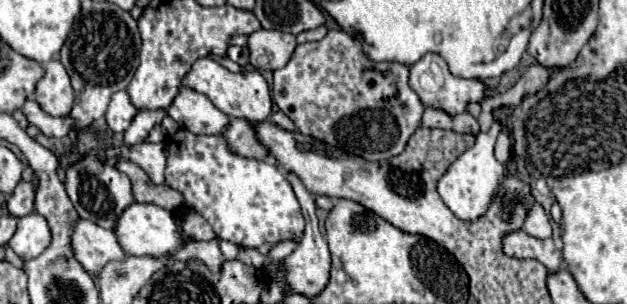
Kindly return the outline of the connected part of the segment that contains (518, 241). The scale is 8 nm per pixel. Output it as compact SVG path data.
M522 229L506 233L502 237L502 251L508 257L516 259L536 259L542 265L546 265L550 273L562 267L562 251L554 247L552 239L536 239L524 233Z

